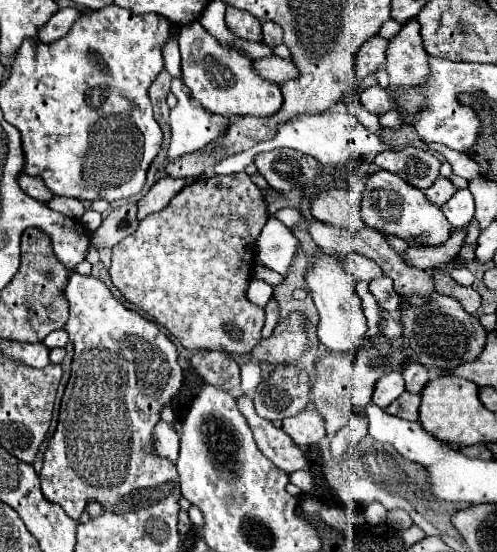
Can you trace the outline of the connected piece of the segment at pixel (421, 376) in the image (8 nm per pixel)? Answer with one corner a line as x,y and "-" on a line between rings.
407,362
405,364
405,368
403,368
403,378
405,378
405,388
407,388
407,392
411,392
411,394
419,394
429,382
431,382
431,378
429,378
429,370
425,368
425,366
421,366
419,362

